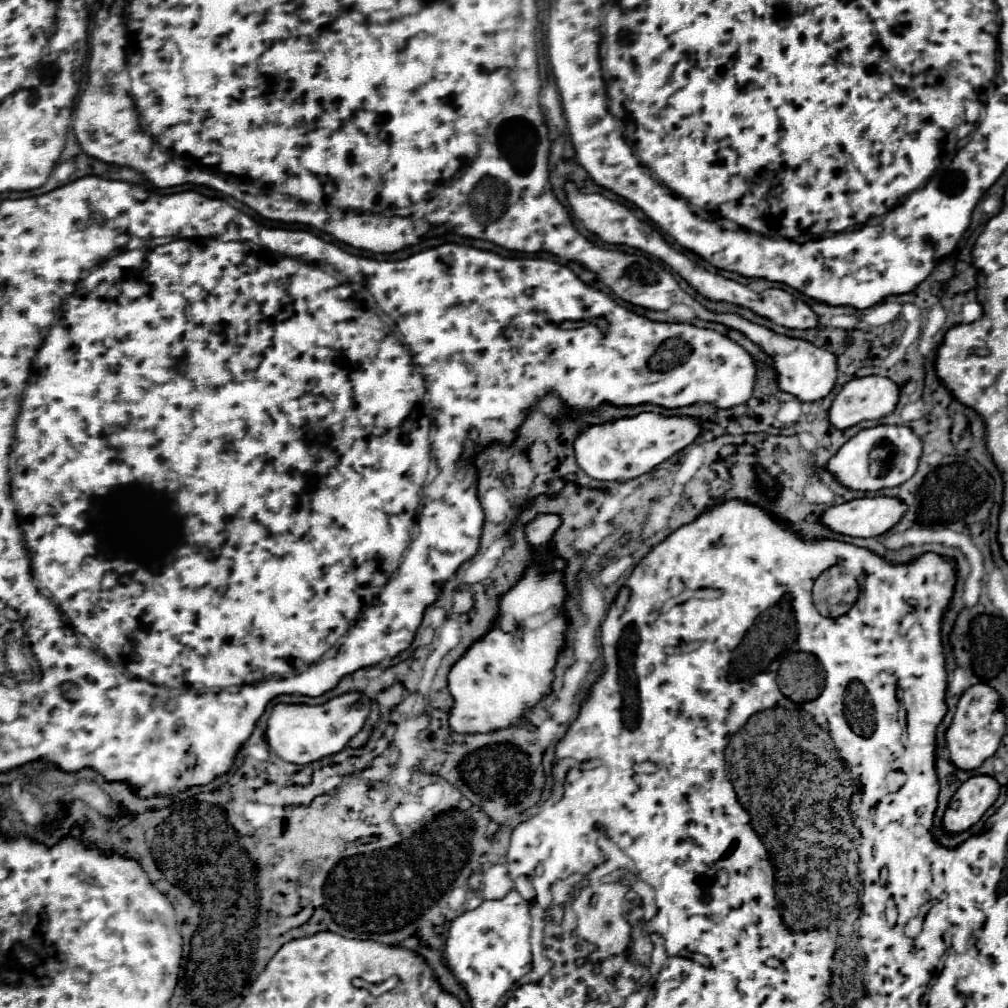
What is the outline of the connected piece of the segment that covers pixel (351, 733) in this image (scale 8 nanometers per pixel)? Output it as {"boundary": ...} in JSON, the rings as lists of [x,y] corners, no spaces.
{"boundary":[[[351,691],[323,705],[275,705],[267,725],[267,741],[281,759],[307,765],[339,753],[355,737],[371,713],[371,699],[365,693]]]}

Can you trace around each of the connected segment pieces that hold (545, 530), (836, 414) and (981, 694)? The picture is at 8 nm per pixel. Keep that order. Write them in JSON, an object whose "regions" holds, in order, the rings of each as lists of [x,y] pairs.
{"regions":[[[[541,515],[531,525],[527,525],[527,539],[535,549],[545,549],[551,533],[559,527],[557,515]]],[[[871,375],[871,377],[851,379],[849,383],[843,385],[843,389],[837,393],[837,397],[831,403],[829,423],[833,423],[833,427],[837,427],[837,429],[847,429],[847,427],[853,427],[867,419],[881,419],[881,417],[893,413],[897,399],[899,399],[899,387],[887,377]]],[[[981,683],[969,687],[961,695],[953,721],[951,721],[949,729],[945,731],[945,745],[951,753],[949,761],[961,771],[979,769],[985,759],[995,755],[1003,733],[1005,733],[1005,713],[1003,713],[1003,705],[1001,705],[997,691],[991,689],[989,685],[981,685]]]]}

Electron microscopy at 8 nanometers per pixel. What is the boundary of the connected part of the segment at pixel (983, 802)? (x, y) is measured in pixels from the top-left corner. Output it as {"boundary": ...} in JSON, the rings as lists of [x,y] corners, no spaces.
{"boundary":[[[973,775],[951,797],[951,803],[943,815],[943,829],[951,835],[967,831],[995,803],[997,795],[999,783],[993,777]]]}

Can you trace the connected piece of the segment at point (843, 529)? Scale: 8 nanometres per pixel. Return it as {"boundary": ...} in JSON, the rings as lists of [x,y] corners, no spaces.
{"boundary":[[[863,497],[829,507],[819,515],[819,523],[847,537],[877,537],[897,525],[905,509],[895,497]]]}

